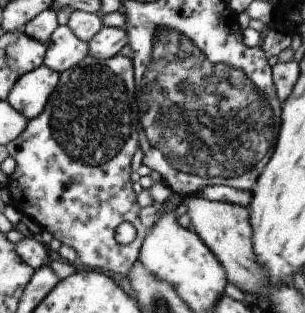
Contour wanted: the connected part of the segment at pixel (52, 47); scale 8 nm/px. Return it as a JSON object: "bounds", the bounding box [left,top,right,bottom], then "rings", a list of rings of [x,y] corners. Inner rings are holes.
{"bounds":[43,25,89,73],"rings":[[[59,25],[46,46],[43,64],[59,73],[72,68],[89,55],[88,43],[80,40],[68,25]]]}

